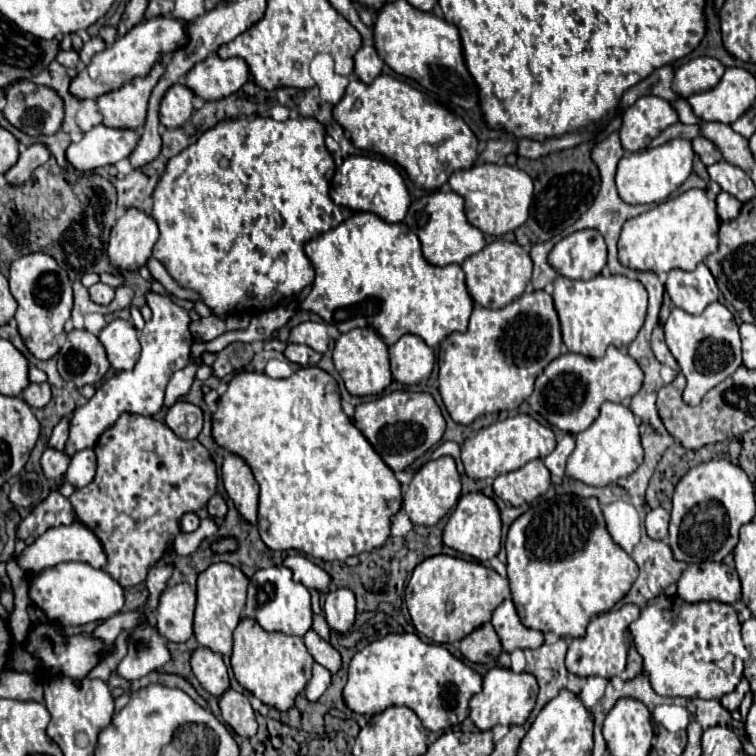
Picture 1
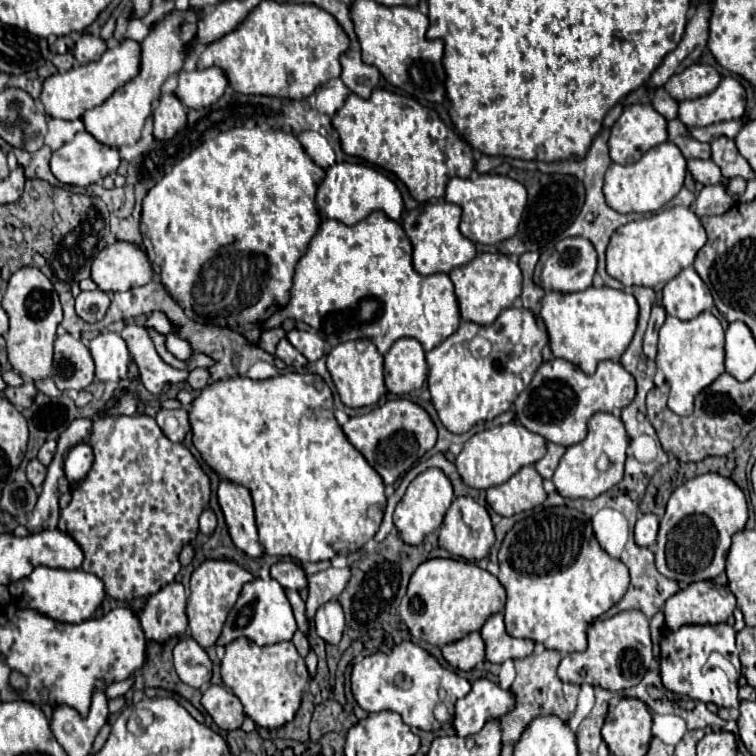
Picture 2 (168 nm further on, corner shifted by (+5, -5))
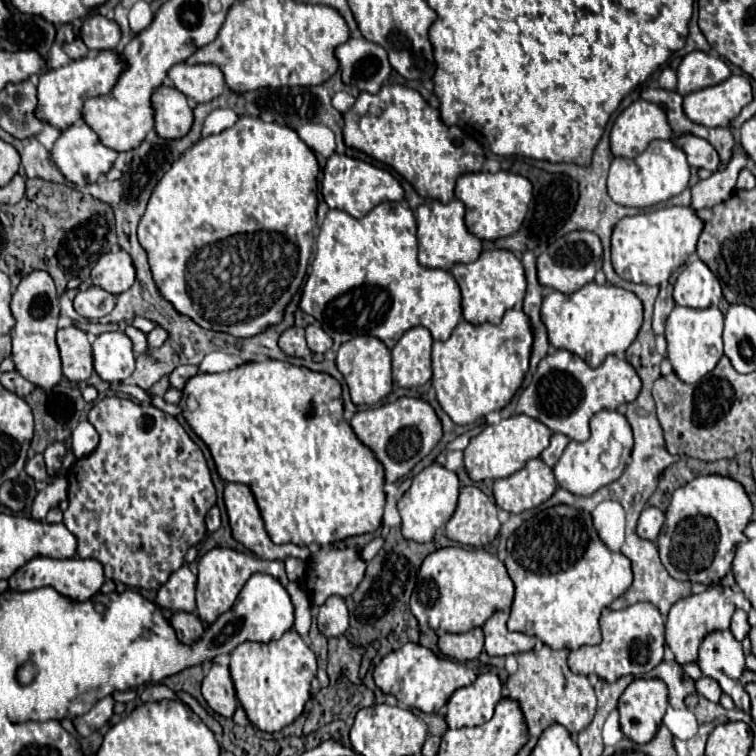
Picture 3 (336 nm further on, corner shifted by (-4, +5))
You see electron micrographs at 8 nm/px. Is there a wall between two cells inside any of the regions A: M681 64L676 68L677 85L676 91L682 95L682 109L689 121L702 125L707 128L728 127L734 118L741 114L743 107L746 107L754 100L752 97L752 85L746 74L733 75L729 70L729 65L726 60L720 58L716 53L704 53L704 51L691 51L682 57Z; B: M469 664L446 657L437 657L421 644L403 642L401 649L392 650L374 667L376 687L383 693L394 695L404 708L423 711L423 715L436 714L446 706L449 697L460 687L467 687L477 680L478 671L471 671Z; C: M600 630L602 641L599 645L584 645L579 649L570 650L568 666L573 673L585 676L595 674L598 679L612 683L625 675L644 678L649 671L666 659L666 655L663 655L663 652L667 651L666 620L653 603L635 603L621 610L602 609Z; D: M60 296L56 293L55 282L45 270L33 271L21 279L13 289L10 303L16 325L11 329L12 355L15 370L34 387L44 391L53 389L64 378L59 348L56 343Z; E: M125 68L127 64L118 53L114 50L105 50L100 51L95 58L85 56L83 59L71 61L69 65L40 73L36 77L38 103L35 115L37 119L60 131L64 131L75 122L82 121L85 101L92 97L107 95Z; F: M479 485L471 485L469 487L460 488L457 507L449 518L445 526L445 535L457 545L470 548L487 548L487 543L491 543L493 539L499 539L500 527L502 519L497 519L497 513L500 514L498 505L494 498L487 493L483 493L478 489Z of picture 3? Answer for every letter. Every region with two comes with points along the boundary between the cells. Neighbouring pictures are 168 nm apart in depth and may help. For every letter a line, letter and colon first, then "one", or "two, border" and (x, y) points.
A: two, border (731, 73), (717, 84), (698, 88), (682, 96)
B: one
C: one
D: one
E: one
F: one

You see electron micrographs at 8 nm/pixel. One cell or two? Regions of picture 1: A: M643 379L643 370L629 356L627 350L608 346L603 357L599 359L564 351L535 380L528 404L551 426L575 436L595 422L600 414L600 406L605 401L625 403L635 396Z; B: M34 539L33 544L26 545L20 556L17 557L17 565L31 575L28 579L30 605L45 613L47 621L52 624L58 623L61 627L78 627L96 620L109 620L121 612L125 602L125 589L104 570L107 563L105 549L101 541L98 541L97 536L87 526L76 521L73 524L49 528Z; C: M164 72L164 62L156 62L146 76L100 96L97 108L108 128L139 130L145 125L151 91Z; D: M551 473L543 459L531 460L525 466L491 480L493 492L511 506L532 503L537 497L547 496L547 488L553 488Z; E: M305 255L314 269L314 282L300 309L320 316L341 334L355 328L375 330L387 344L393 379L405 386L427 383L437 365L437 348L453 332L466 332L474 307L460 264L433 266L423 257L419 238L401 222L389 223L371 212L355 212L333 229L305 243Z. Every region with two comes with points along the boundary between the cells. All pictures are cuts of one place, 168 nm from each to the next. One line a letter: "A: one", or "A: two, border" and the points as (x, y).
A: one
B: two, border (103, 569), (83, 561), (63, 561), (30, 574)
C: one
D: one
E: two, border (387, 346), (405, 333), (415, 333), (429, 346), (436, 348)

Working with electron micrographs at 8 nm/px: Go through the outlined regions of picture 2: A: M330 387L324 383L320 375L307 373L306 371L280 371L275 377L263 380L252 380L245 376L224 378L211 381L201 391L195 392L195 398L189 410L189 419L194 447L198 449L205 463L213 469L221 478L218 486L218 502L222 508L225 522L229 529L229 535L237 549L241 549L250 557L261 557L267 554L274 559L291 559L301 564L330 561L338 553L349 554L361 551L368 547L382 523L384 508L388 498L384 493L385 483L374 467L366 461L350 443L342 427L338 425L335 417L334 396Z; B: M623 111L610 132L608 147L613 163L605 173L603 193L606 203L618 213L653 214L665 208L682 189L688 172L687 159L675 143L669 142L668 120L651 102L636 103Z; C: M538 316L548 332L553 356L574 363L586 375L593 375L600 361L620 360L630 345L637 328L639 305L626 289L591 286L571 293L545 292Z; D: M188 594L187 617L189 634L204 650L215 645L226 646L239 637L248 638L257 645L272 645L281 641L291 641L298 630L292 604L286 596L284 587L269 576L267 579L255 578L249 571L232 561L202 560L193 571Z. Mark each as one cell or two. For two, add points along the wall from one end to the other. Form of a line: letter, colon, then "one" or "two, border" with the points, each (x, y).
A: two, border (221, 478), (227, 478), (243, 484), (249, 490), (254, 509), (258, 541), (265, 553)
B: two, border (668, 140), (652, 146), (634, 162), (628, 164), (613, 163)
C: one
D: two, border (255, 578), (248, 581), (241, 588), (225, 618), (216, 641), (217, 644)

